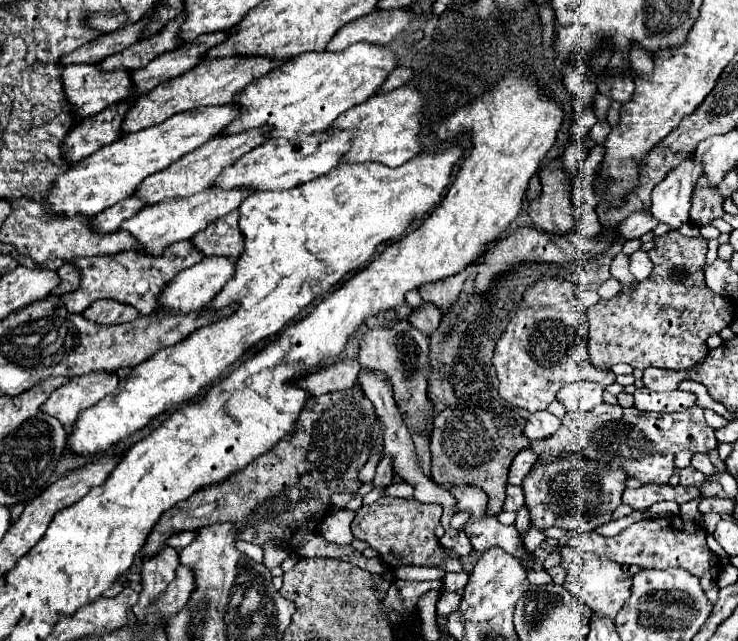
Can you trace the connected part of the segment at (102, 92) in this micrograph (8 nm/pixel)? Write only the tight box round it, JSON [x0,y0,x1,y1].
[61,65,133,121]

